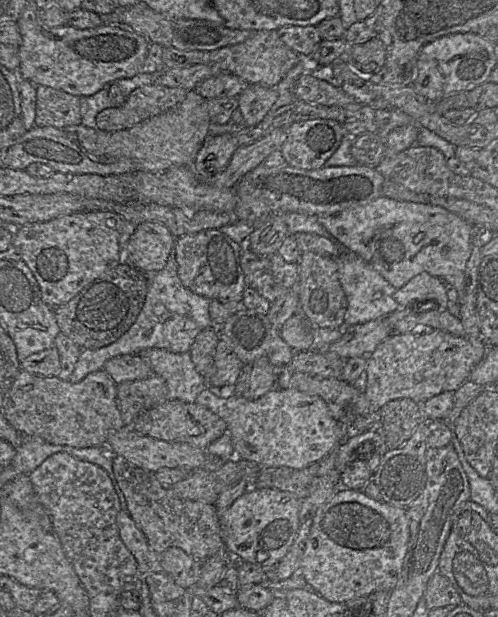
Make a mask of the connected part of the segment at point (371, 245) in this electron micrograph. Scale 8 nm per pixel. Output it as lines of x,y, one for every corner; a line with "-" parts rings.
387,197
336,215
318,217
318,221
343,249
365,260
395,289
424,272
449,282
458,293
464,337
482,338
475,304
463,302
466,264
472,253
473,225
440,206

